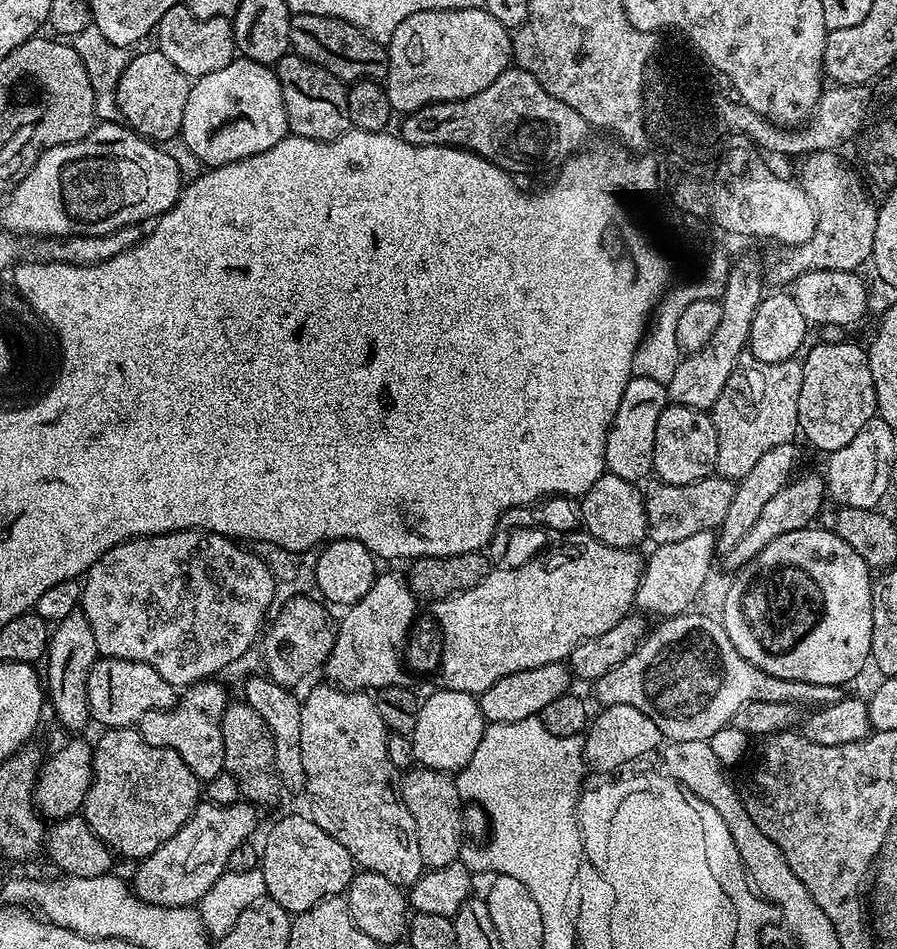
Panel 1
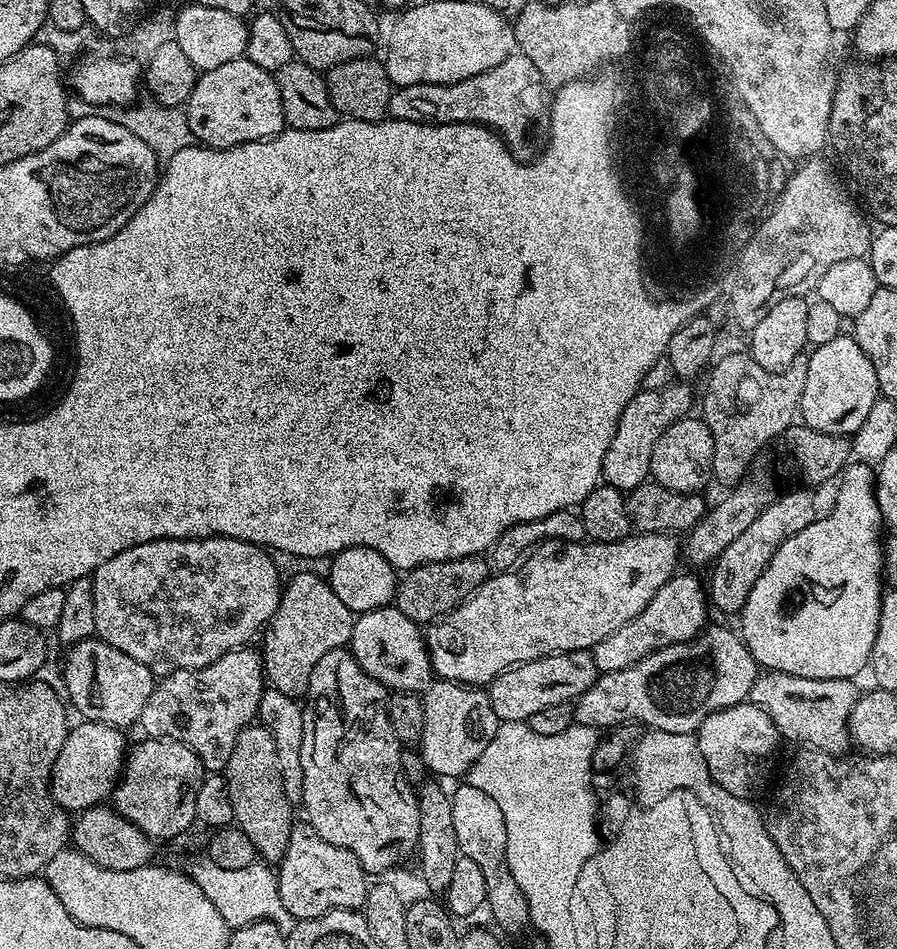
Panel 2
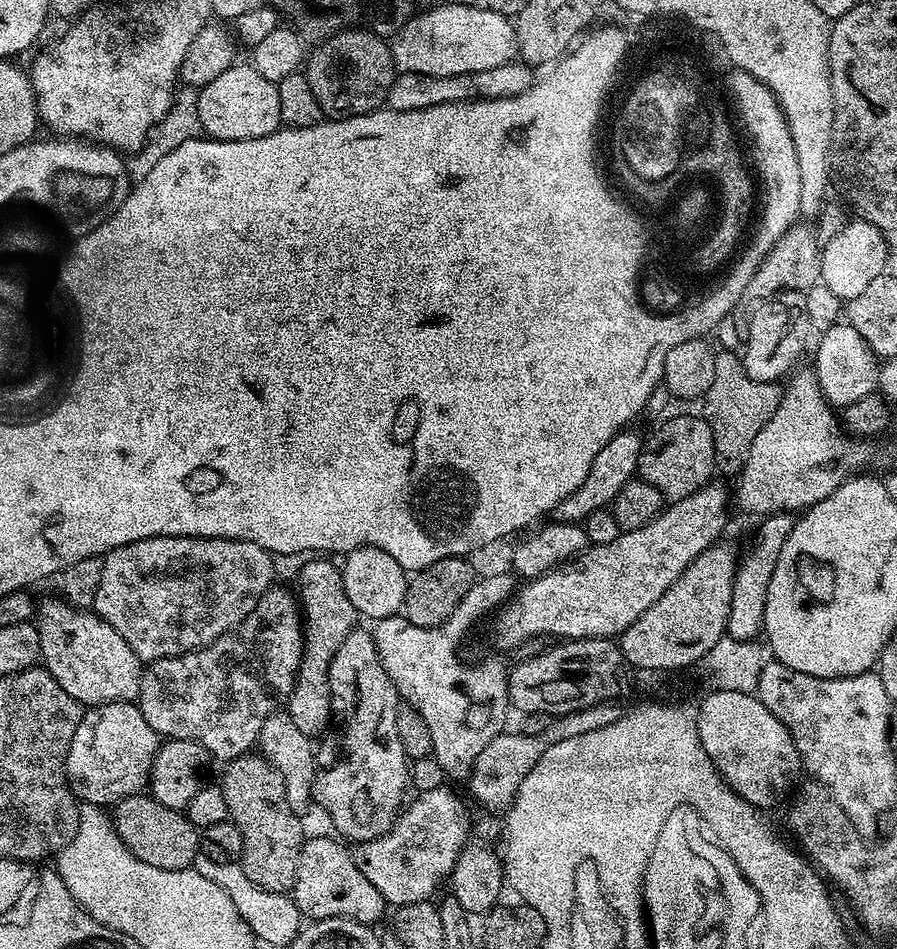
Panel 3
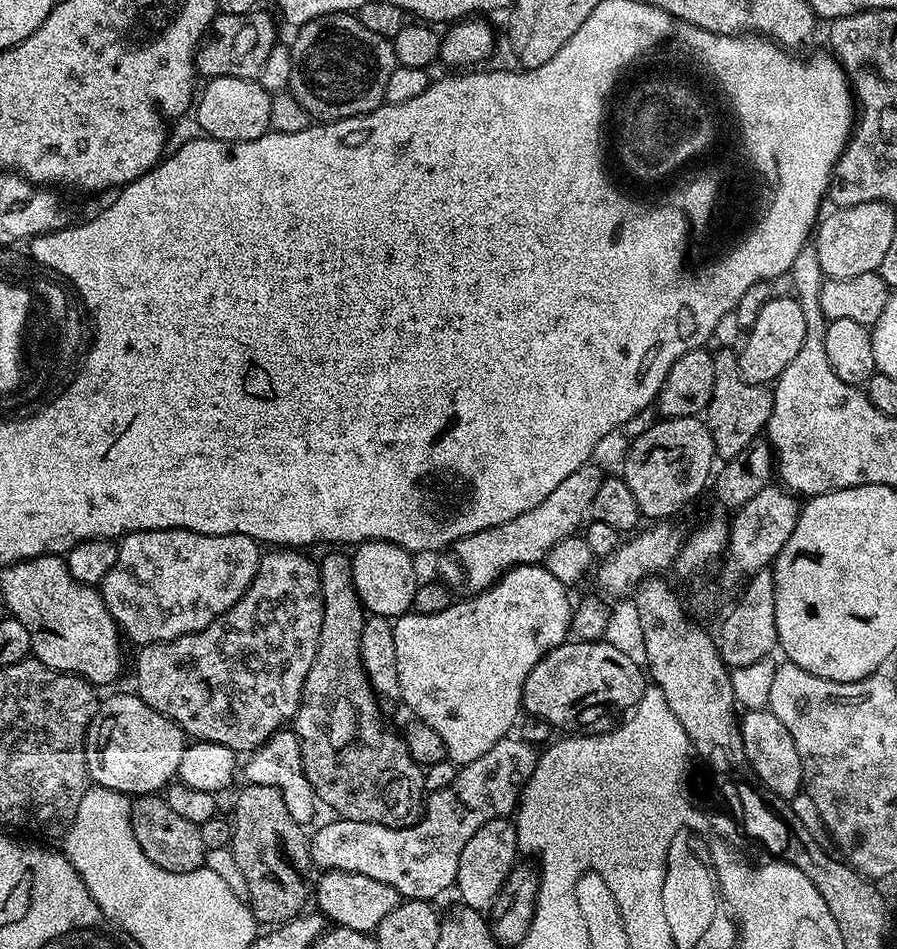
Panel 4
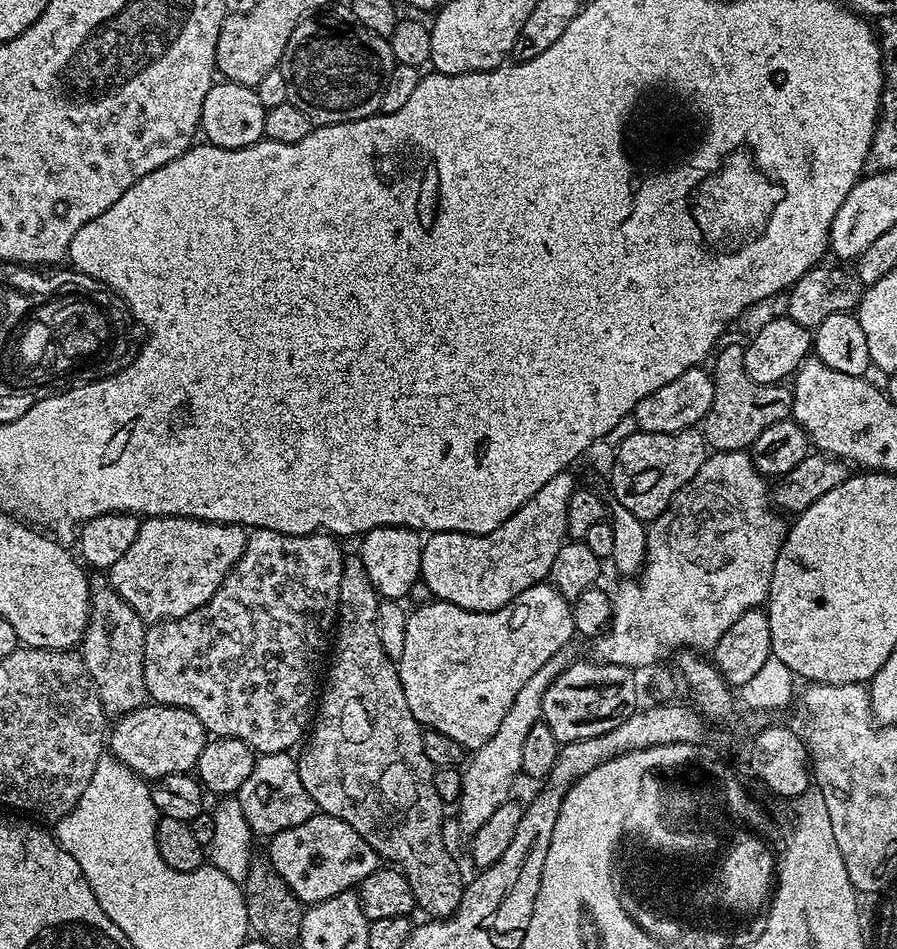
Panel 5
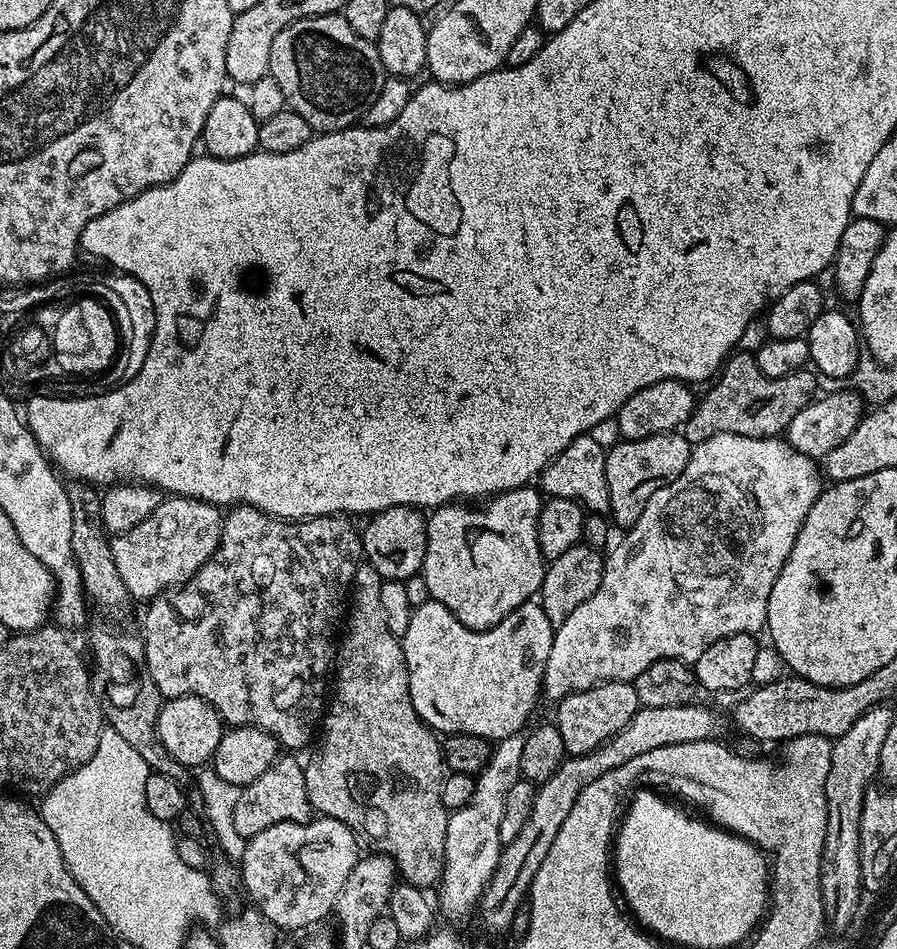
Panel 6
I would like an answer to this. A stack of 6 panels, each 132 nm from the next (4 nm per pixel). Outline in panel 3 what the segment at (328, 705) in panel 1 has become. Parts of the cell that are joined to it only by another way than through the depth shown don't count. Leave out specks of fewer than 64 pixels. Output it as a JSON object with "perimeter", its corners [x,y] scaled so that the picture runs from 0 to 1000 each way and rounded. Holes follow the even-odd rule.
{"perimeter":[[[406,660],[386,668],[386,677],[377,681],[366,707],[366,732],[370,734],[371,751],[377,759],[379,754],[379,771],[384,777],[379,780],[379,798],[371,803],[370,809],[358,808],[353,812],[348,825],[348,841],[361,850],[362,858],[385,886],[416,885],[437,874],[452,850],[450,838],[457,835],[457,802],[450,796],[448,782],[444,782],[441,753],[448,741],[446,731],[435,710],[430,710],[426,693],[421,693],[418,669],[411,663],[409,666]]]}

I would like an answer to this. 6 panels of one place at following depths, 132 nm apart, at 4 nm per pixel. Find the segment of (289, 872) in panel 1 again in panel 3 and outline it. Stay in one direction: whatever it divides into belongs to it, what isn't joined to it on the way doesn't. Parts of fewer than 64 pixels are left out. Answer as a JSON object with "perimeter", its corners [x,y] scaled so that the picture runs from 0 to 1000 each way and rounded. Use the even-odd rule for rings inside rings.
{"perimeter":[[[366,881],[340,884],[323,941],[326,948],[332,955],[336,966],[344,970],[379,965],[382,969],[397,969],[401,974],[419,976],[428,965],[430,949],[426,942],[421,942],[421,938],[417,938],[412,925],[399,917],[391,897],[387,893],[384,895],[385,890],[378,884],[375,885]]]}

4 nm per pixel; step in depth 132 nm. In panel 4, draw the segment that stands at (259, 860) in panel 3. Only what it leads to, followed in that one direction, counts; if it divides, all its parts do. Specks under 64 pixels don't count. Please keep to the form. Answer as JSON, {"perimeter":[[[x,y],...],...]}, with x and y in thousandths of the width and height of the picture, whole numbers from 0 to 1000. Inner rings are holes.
{"perimeter":[[[273,825],[272,831],[263,839],[263,848],[259,851],[256,863],[259,866],[259,888],[256,890],[261,900],[261,908],[265,908],[265,917],[270,917],[270,925],[274,925],[274,938],[276,943],[274,952],[281,958],[281,966],[285,968],[287,975],[290,976],[311,976],[320,969],[327,969],[329,965],[336,964],[340,960],[341,954],[346,948],[346,927],[343,932],[343,923],[339,918],[346,915],[346,903],[343,900],[343,890],[346,888],[344,878],[341,876],[340,869],[333,868],[328,862],[323,862],[323,854],[319,854],[319,845],[314,845],[314,837],[305,828],[288,828],[287,826]]]}

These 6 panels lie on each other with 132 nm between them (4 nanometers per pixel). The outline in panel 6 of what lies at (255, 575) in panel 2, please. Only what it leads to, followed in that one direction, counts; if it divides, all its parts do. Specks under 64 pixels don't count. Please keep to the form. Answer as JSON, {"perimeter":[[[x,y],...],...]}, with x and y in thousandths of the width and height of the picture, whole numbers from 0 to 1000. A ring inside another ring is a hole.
{"perimeter":[[[188,522],[167,546],[134,565],[125,565],[127,596],[136,605],[136,617],[140,617],[144,629],[152,634],[164,634],[179,624],[206,615],[241,583],[249,553],[242,532],[211,523]]]}

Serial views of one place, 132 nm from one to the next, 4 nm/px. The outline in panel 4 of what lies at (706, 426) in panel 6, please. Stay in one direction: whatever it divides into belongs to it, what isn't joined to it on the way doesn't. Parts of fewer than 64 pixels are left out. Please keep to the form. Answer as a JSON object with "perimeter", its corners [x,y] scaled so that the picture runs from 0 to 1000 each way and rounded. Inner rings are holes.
{"perimeter":[[[812,367],[797,368],[794,371],[794,380],[796,381],[796,415],[787,431],[787,446],[798,471],[799,482],[808,486],[827,478],[827,474],[832,474],[832,470],[836,470],[836,466],[855,452],[861,431],[861,414],[853,406],[837,405],[825,397],[825,380],[817,368],[816,371]]]}

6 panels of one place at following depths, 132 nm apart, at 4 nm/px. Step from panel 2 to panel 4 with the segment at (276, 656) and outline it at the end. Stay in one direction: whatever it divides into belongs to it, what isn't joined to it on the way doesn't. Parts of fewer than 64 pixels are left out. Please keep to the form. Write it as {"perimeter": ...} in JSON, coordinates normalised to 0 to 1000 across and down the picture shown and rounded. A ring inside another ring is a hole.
{"perimeter":[[[384,580],[362,582],[366,583],[355,590],[361,631],[359,668],[350,702],[346,702],[346,710],[341,710],[334,743],[328,756],[328,770],[334,779],[341,820],[352,835],[353,844],[360,850],[362,847],[363,850],[371,851],[376,861],[399,866],[417,866],[436,872],[456,872],[458,868],[468,865],[473,858],[473,815],[469,806],[457,799],[449,774],[445,770],[436,771],[428,764],[428,759],[424,756],[425,739],[416,729],[415,720],[406,709],[401,697],[401,673],[408,646],[405,634],[395,622],[392,587]]]}

